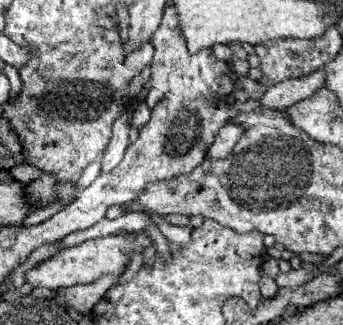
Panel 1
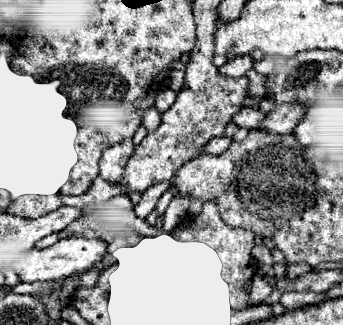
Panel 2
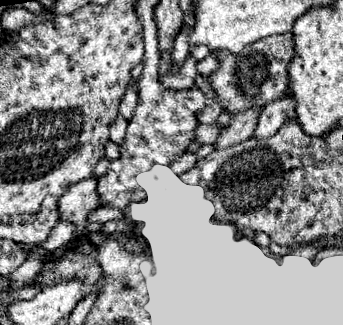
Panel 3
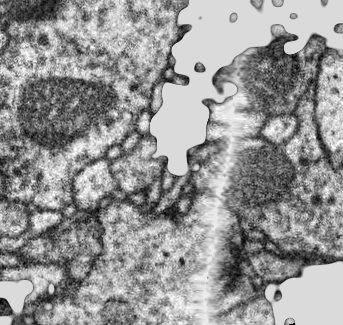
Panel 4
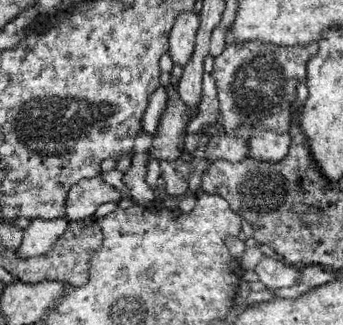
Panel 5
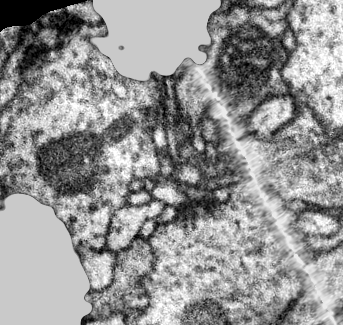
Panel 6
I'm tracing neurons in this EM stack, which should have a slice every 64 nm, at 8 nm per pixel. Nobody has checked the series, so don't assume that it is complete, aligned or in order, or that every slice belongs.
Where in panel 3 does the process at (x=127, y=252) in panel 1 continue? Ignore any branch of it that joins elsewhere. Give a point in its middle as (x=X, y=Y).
(x=33, y=317)

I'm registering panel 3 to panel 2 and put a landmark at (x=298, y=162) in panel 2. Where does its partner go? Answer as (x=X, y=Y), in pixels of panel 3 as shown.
(x=267, y=150)

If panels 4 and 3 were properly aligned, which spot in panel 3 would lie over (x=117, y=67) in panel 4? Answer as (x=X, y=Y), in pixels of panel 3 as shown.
(x=86, y=86)

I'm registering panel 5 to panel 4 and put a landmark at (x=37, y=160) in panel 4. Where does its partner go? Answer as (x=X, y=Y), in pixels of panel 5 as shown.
(x=33, y=172)

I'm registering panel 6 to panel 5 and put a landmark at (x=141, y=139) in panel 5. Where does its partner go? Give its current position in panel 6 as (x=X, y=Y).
(x=159, y=148)

